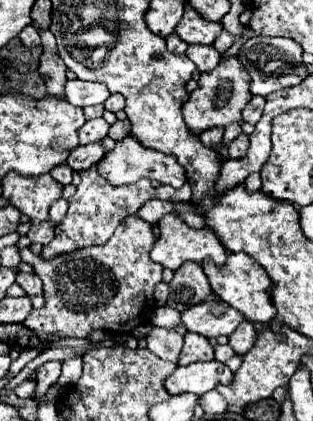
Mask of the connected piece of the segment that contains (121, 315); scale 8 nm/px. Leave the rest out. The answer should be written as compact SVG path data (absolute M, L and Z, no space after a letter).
M129 215L117 227L113 237L99 247L83 247L47 261L43 261L43 257L39 255L33 255L30 247L21 249L21 260L29 263L43 281L43 297L45 297L45 305L41 309L33 309L33 313L23 321L23 327L31 329L39 341L49 341L49 339L57 341L71 337L89 337L89 333L97 329L111 335L129 335L141 323L149 323L157 309L153 299L153 289L161 281L163 273L163 267L151 261L149 257L153 243L155 235L151 233L151 225L137 215Z

